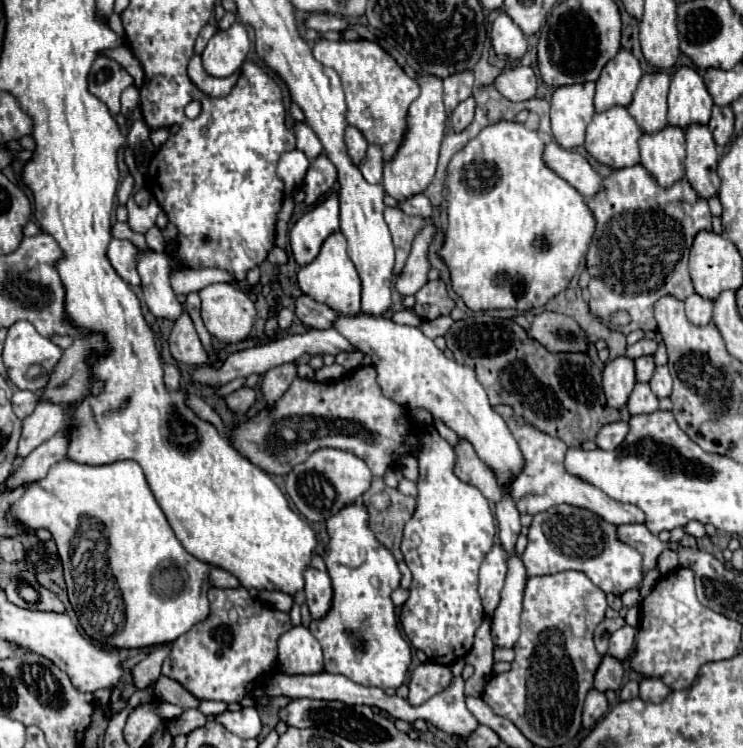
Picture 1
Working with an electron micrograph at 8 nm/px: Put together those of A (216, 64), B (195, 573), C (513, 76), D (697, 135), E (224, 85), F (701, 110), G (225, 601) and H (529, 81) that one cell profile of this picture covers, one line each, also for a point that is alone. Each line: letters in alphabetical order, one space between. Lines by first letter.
A
B
C H
D
E
F
G

